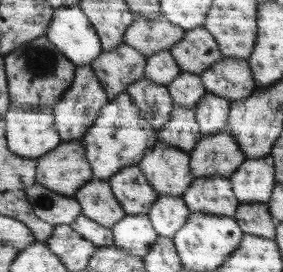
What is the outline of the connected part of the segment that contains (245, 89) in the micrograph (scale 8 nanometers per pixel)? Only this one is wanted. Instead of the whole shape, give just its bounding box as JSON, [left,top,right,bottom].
[199,57,256,100]

